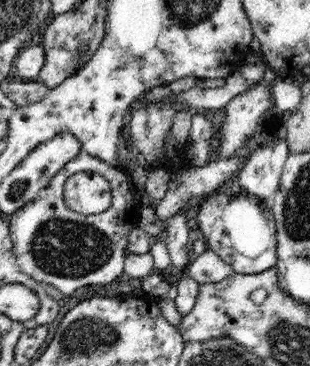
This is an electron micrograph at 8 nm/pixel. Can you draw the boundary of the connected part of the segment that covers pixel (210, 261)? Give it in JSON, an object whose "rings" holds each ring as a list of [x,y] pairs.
{"rings":[[[208,248],[202,254],[195,256],[185,269],[185,275],[200,284],[218,282],[230,277],[233,273],[232,266],[226,264],[221,256]]]}

